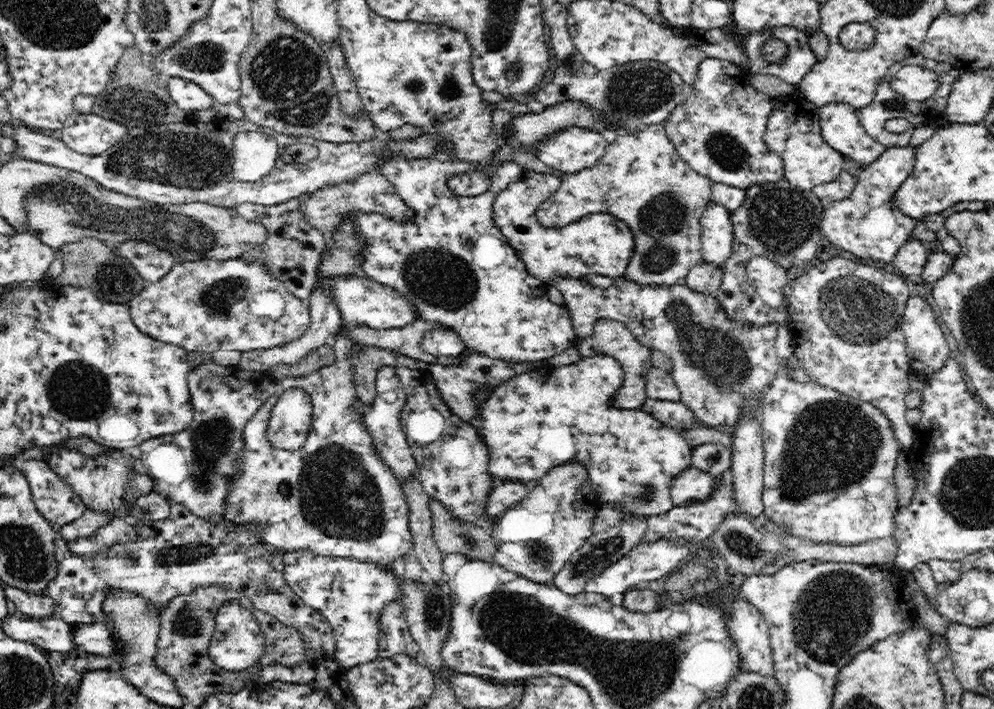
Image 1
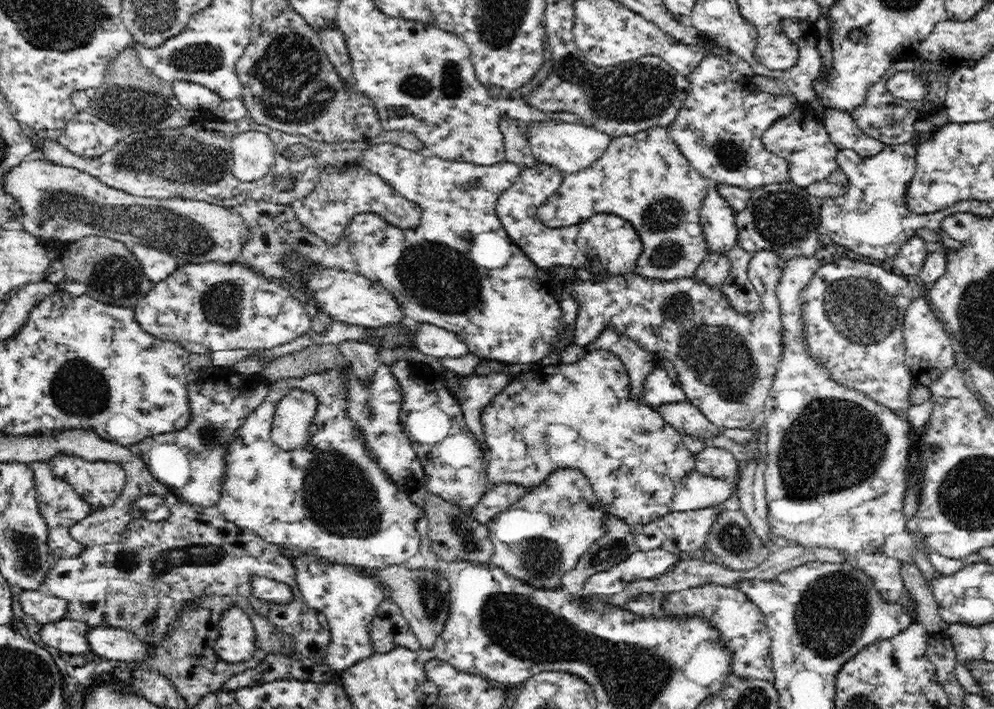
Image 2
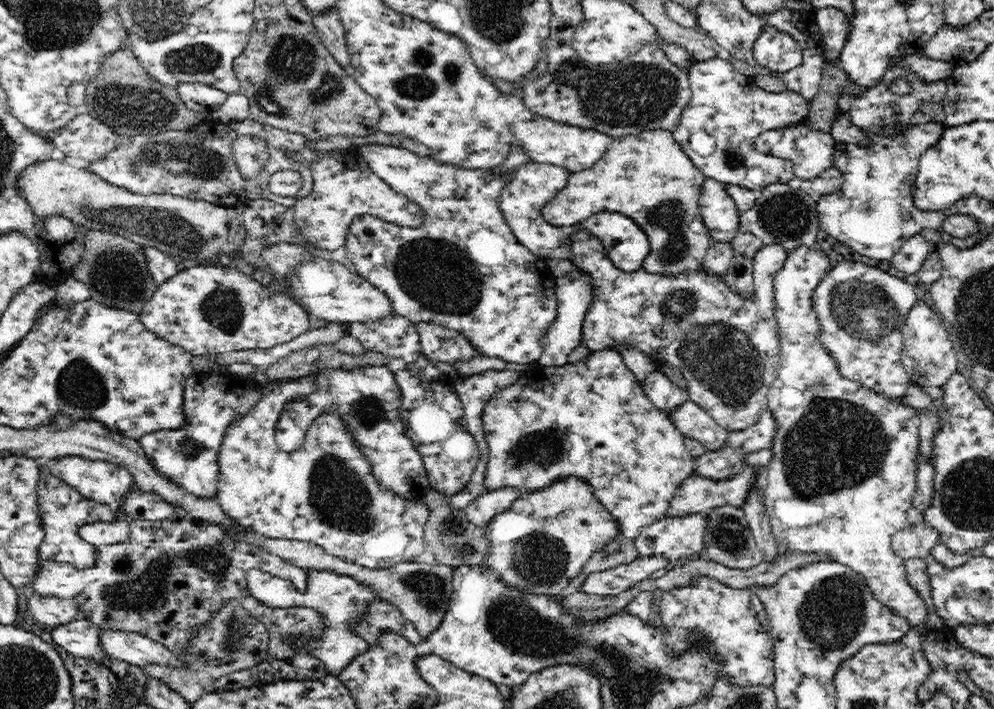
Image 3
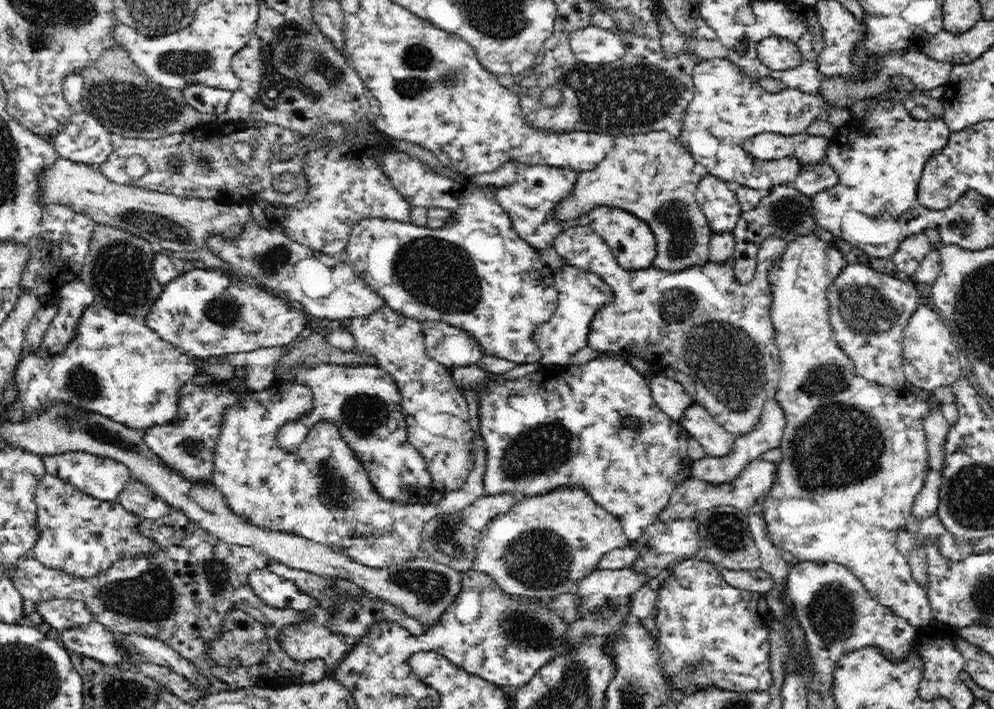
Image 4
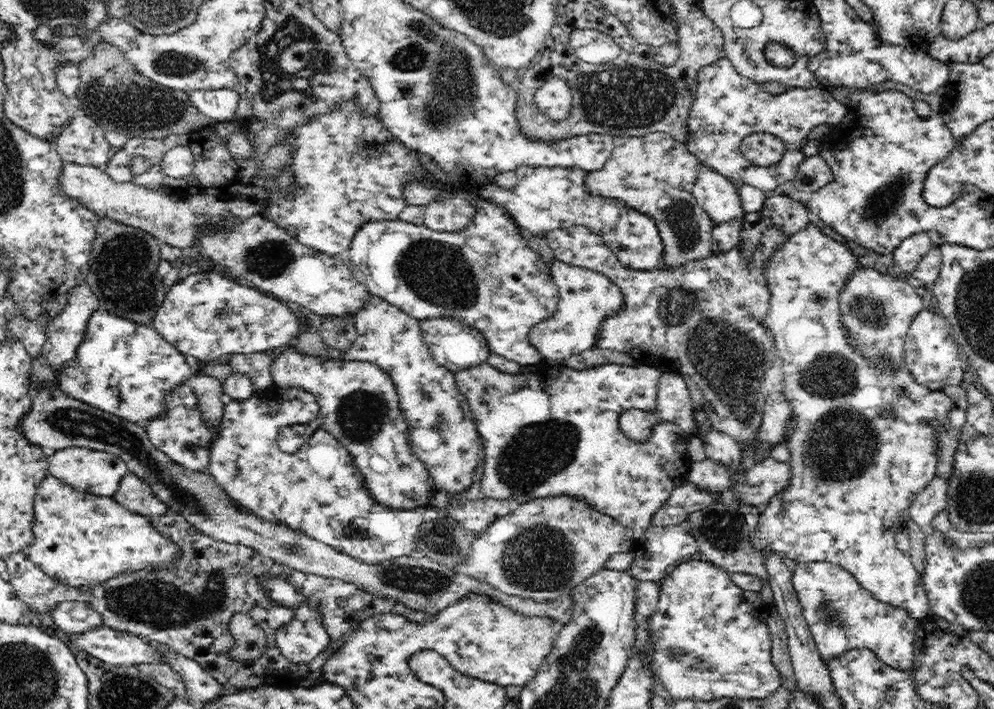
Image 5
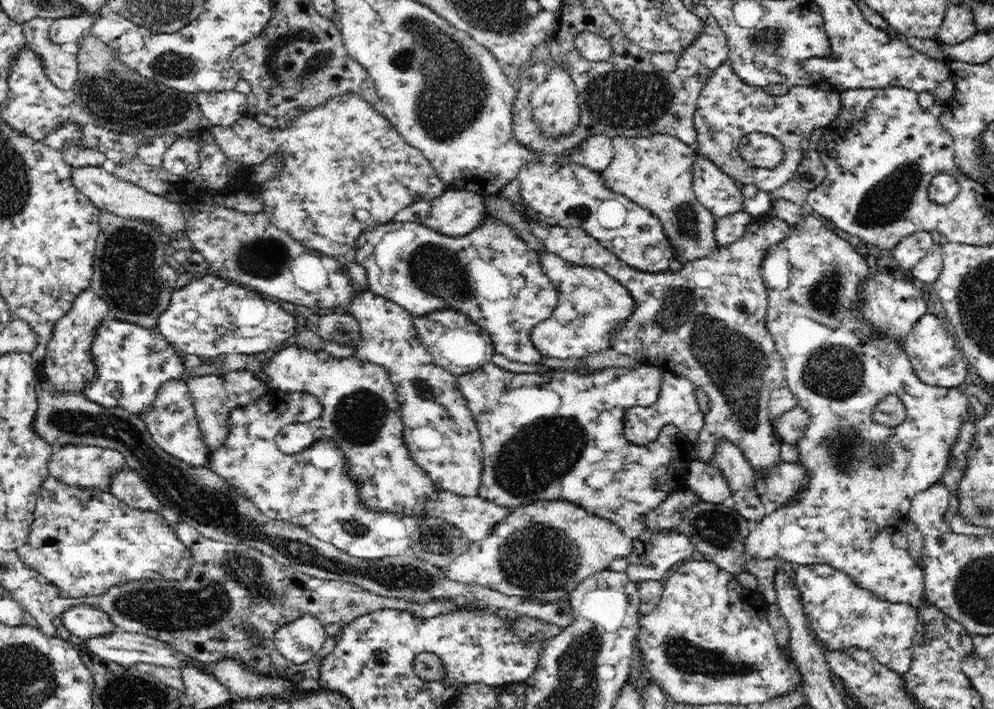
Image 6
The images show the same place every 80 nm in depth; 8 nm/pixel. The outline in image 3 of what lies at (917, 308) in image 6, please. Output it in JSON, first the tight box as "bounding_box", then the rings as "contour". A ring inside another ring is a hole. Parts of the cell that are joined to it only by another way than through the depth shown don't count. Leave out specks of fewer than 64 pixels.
{"bounding_box":[815,262,920,398],"contour":[[[840,262],[816,289],[815,298],[824,324],[824,343],[842,362],[843,373],[874,390],[903,398],[910,384],[901,361],[902,329],[908,313],[920,300],[912,283],[891,276],[886,267],[880,268],[862,262]]]}

